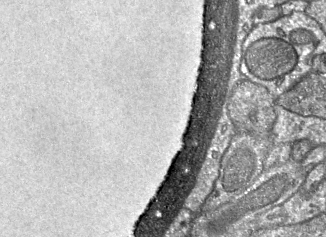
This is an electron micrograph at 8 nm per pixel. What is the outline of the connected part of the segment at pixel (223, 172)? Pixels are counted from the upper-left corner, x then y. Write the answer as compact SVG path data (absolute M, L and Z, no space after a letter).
M237 131L222 157L219 176L201 212L213 211L243 193L264 171L264 161L272 146L271 133L253 134Z

